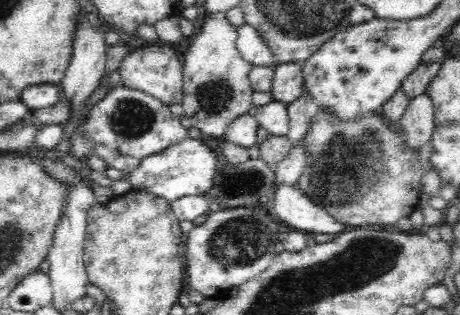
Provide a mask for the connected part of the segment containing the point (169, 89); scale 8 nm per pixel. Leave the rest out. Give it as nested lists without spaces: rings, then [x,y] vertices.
[[[165,47],[165,57],[169,63],[164,67],[149,67],[143,59],[141,48],[130,51],[118,67],[121,85],[129,89],[138,89],[151,94],[165,105],[181,104],[183,99],[183,67],[173,51],[173,47]]]

